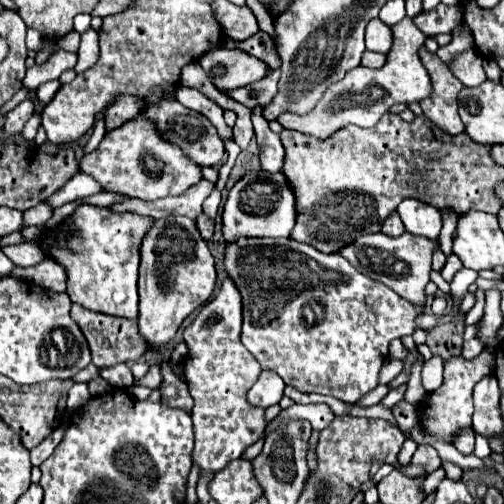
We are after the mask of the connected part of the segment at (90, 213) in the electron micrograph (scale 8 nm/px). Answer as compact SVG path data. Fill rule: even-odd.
M79 204L73 214L49 228L45 236L51 238L53 244L47 248L47 256L63 266L71 302L107 316L137 320L139 250L153 224L155 218L141 216L137 212L113 212L109 206ZM71 222L77 228L75 236L71 236Z

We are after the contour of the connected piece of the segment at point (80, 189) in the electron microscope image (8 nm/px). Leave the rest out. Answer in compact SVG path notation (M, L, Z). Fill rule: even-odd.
M81 172L81 174L75 174L75 178L71 178L63 186L63 190L57 190L47 202L53 208L57 208L57 206L63 206L67 202L75 202L79 198L87 198L87 196L93 196L99 192L103 192L103 186L95 178L91 178L89 174Z

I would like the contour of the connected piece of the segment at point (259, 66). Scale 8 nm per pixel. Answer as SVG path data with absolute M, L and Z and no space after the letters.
M221 46L211 54L203 54L203 58L199 58L199 64L209 76L209 80L215 84L215 88L223 94L257 82L269 74L267 64L259 58Z

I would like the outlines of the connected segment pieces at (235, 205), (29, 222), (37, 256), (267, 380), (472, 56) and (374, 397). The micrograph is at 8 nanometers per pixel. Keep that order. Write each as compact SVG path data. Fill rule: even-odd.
M245 172L239 182L229 190L223 208L223 236L225 240L237 240L241 236L269 236L289 238L297 220L295 194L285 174L281 172Z
M39 202L39 206L33 206L25 212L25 226L33 226L33 224L45 224L53 214L53 208L45 202Z
M21 242L15 246L5 246L3 254L21 268L29 268L35 266L43 260L43 250L39 250L39 246L35 242Z
M263 370L259 374L259 380L249 390L247 400L255 406L269 408L273 404L279 404L279 400L283 398L283 390L285 390L283 378L279 378L279 374L275 374L273 370Z
M467 50L459 54L449 68L465 86L479 86L487 78L483 70L483 56L477 50Z
M379 386L379 390L371 390L371 392L367 392L365 396L361 396L361 398L355 402L355 406L363 406L363 408L373 406L373 404L381 402L381 398L383 398L387 392L389 392L387 386Z

